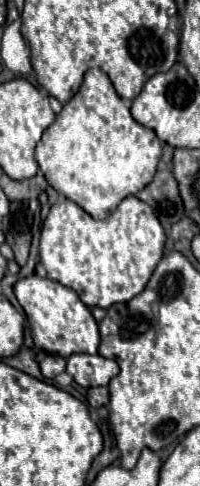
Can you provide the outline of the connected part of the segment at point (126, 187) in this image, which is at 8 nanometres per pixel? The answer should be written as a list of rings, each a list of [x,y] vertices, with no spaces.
[[[90,68],[86,72],[80,90],[64,104],[62,112],[56,116],[54,124],[48,126],[48,130],[42,134],[42,140],[36,146],[36,160],[48,184],[56,192],[64,194],[68,200],[76,202],[80,208],[84,208],[92,218],[106,218],[118,208],[118,204],[126,196],[132,196],[140,192],[144,186],[148,186],[156,172],[160,156],[162,146],[154,130],[138,124],[130,116],[130,108],[116,94],[110,78],[100,68]]]

